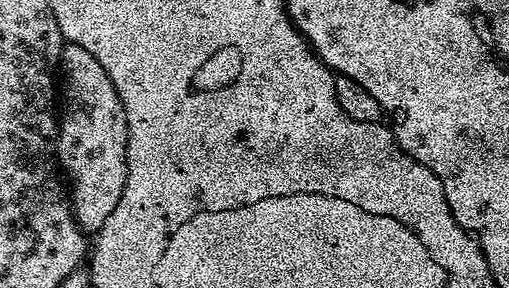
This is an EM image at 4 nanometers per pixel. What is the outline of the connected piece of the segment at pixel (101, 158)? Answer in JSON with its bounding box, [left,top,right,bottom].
[55,42,127,232]

